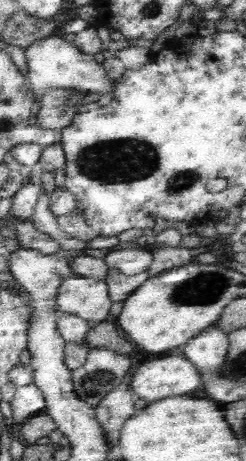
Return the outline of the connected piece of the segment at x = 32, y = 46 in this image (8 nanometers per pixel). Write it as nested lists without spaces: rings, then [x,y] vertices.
[[[48,35],[30,42],[28,48],[24,50],[27,62],[27,78],[34,88],[37,96],[48,86],[66,86],[82,88],[86,93],[99,93],[100,96],[113,92],[113,84],[103,63],[96,61],[95,57],[81,53],[76,45],[64,40],[64,37]]]

